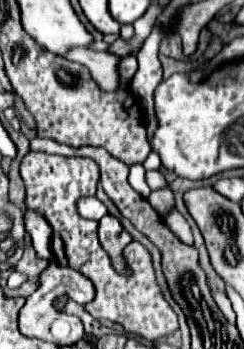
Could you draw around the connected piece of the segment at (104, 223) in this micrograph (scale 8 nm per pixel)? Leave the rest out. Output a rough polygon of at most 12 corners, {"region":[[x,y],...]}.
{"region":[[106,214],[98,238],[115,270],[131,274],[122,256],[131,242],[119,220]]}

